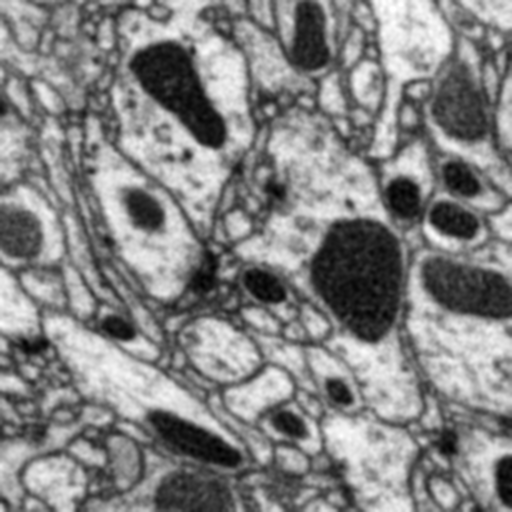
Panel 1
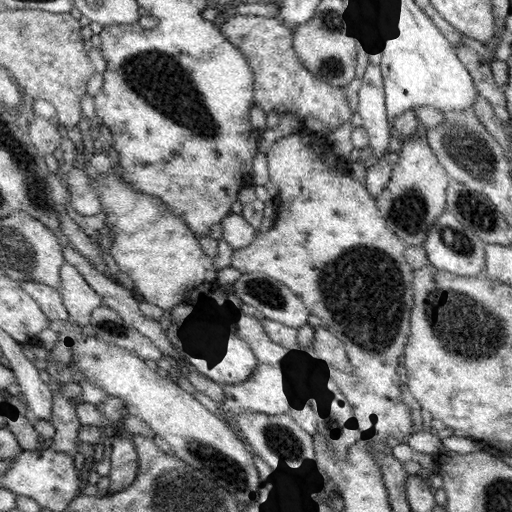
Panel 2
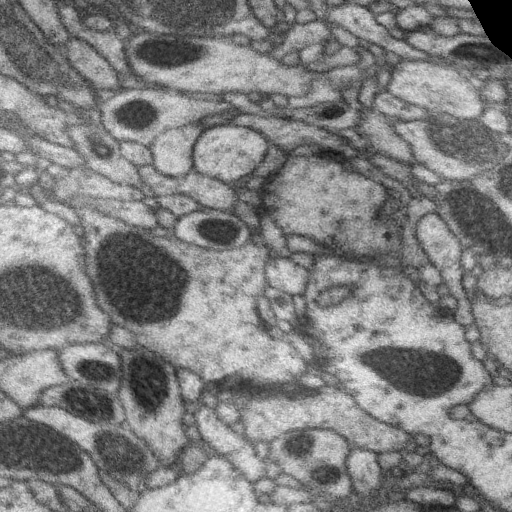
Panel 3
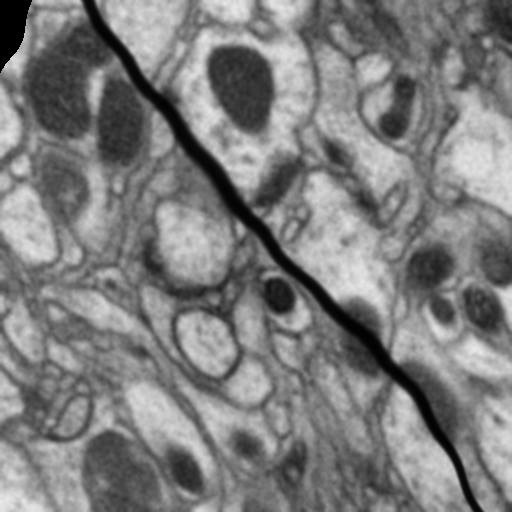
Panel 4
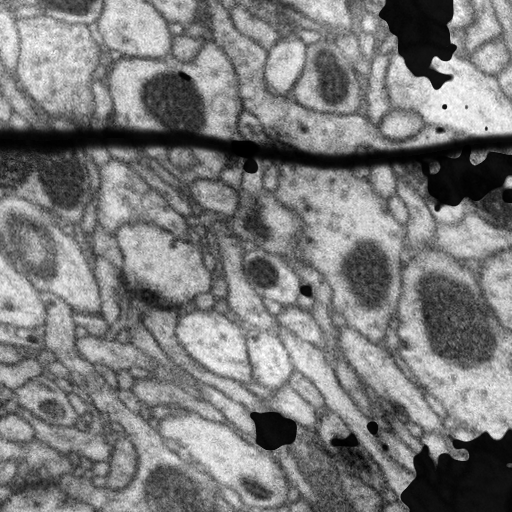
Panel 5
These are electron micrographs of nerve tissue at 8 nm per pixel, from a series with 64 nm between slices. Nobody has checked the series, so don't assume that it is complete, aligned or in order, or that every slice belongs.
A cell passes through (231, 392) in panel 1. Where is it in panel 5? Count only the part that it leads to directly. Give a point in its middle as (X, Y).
(272, 367)

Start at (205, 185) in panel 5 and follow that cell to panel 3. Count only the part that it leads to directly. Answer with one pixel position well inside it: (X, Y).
(285, 274)

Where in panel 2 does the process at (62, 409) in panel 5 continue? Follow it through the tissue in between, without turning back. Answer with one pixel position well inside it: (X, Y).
(39, 399)

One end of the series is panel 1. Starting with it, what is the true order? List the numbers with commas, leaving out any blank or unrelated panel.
1, 2, 3, 4, 5

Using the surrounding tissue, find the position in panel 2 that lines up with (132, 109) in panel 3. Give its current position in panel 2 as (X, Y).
(284, 451)

